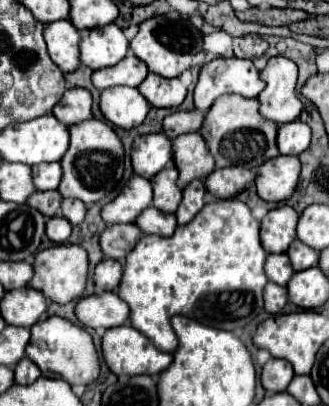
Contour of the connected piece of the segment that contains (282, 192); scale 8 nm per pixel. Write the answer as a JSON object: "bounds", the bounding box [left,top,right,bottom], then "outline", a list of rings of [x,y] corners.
{"bounds":[255,156,301,202],"outline":[[[277,156],[259,168],[255,178],[257,194],[267,202],[287,200],[297,188],[301,162],[297,156]]]}

